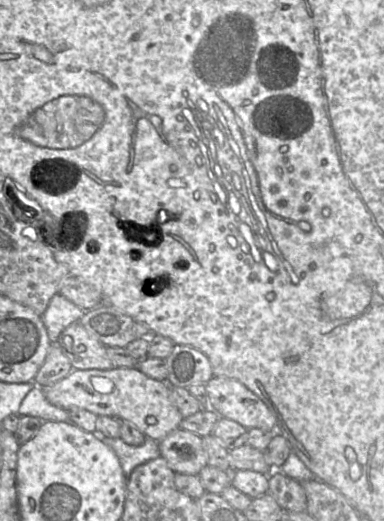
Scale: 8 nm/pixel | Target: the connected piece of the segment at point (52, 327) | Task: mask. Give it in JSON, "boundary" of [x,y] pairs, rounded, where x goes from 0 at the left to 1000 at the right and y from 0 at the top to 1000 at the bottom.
{"boundary":[[[141,566],[115,603],[107,607],[130,655],[146,656],[167,631],[208,614],[221,595],[167,568]]]}

